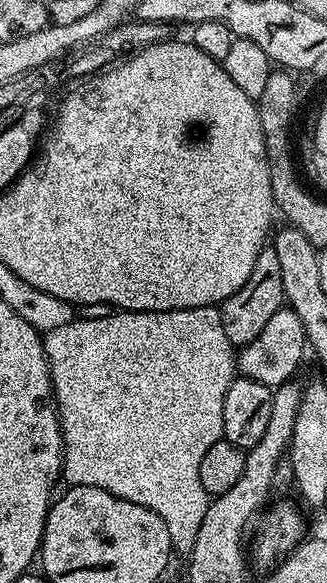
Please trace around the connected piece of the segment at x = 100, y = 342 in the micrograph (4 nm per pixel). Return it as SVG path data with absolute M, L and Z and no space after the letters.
M217 307L181 308L171 312L127 312L115 310L108 318L73 318L59 329L45 333L42 345L50 367L50 381L54 387L54 403L58 405L58 421L62 424L62 475L67 485L96 486L100 490L108 490L116 498L124 498L124 502L136 502L136 506L144 506L152 510L168 526L171 545L182 554L189 554L196 542L196 533L200 530L200 522L204 522L204 514L208 510L211 497L200 486L200 462L204 462L204 454L212 450L216 441L223 439L224 426L224 394L228 394L228 386L236 379L236 348L231 344L228 334L224 334L222 313Z

